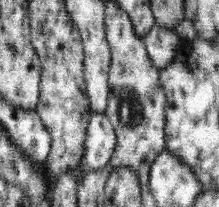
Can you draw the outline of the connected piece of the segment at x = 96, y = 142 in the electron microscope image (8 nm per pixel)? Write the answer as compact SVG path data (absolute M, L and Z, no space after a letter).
M93 113L85 137L84 167L96 173L110 161L116 145L114 126L104 113Z

